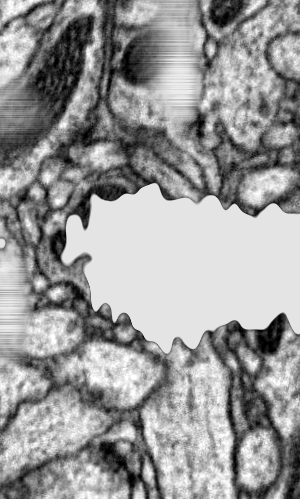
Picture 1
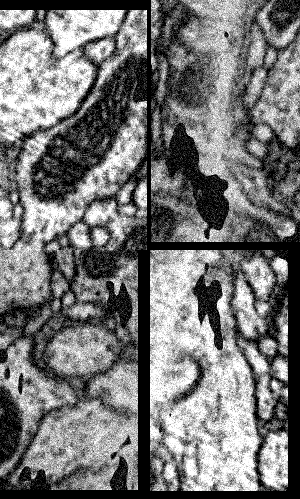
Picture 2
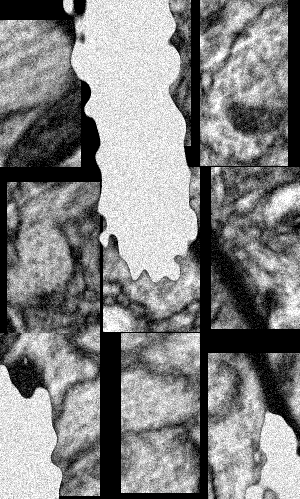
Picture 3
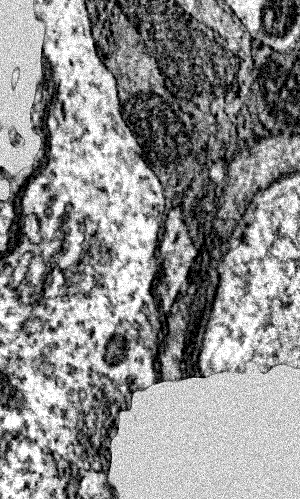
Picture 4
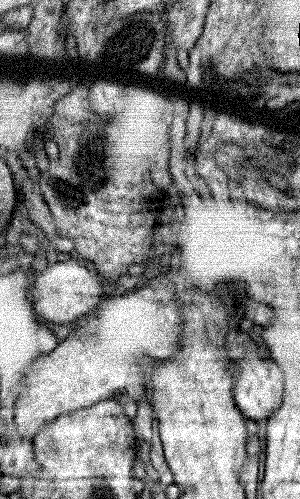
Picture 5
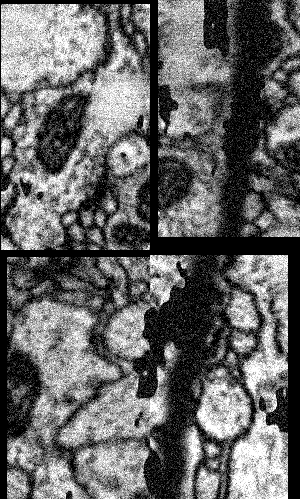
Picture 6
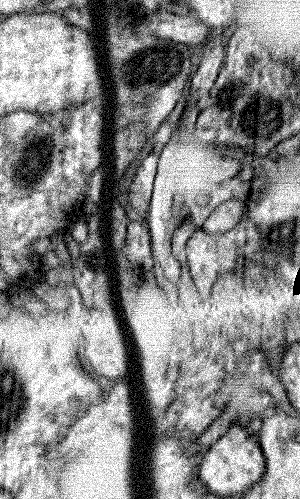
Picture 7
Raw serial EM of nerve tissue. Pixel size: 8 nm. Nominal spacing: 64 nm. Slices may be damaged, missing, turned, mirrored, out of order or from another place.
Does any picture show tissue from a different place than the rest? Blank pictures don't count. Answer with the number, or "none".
4

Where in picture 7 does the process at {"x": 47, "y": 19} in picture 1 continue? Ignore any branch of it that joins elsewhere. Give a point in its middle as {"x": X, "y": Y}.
{"x": 80, "y": 17}

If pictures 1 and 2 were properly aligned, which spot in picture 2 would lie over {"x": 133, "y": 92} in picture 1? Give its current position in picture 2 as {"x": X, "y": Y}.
{"x": 187, "y": 116}

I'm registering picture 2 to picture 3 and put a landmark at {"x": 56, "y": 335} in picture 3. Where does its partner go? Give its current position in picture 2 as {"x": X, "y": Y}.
{"x": 32, "y": 362}

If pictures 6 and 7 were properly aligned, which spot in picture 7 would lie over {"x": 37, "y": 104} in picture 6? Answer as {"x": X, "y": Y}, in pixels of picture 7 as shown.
{"x": 9, "y": 128}

